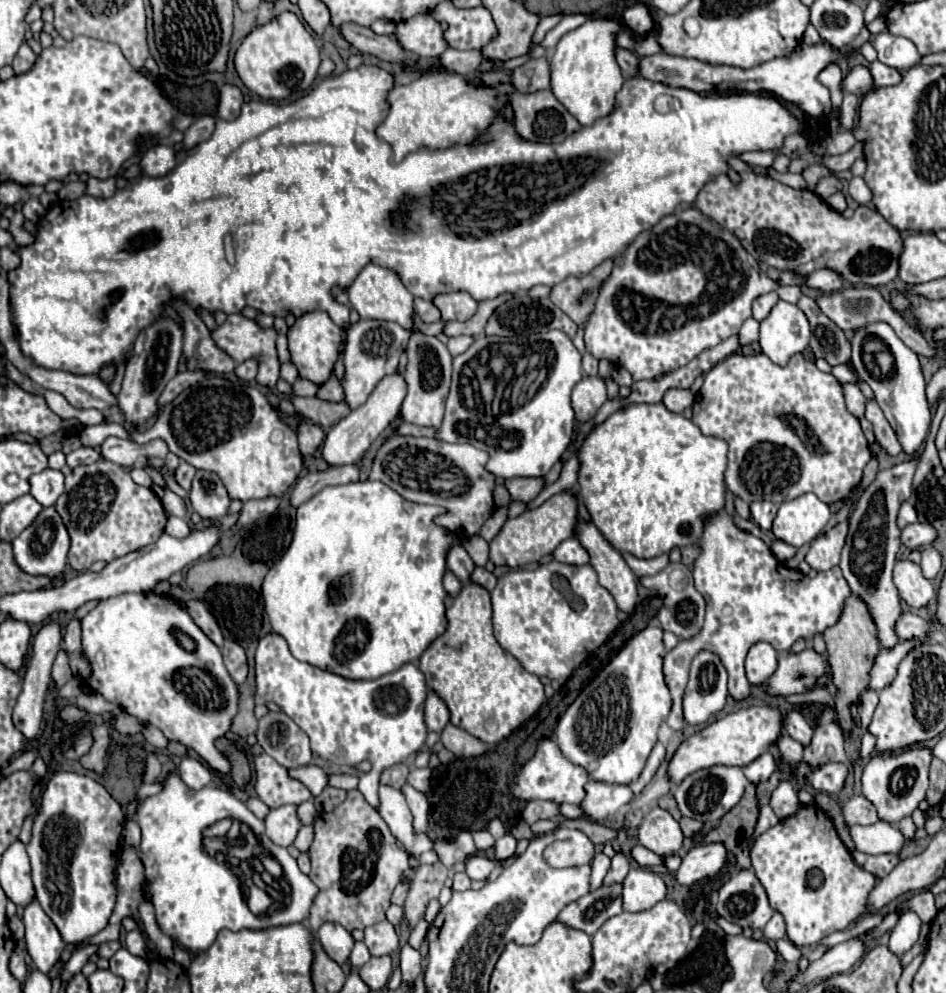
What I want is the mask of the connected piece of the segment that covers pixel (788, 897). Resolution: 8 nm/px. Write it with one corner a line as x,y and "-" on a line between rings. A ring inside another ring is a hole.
802,807
798,815
758,835
750,847
750,859
772,909
784,917
786,933
796,947
816,947
830,933
848,929
864,911
866,895
876,883
872,873
854,863
826,813
816,807

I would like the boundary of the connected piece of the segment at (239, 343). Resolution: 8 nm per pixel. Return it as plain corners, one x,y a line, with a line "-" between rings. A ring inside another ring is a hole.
228,315
224,325
218,325
212,333
214,343
228,353
236,363
242,363
246,359
256,358
259,363
259,371
256,380
264,387
276,387
276,381
280,377
280,363
276,357
276,331
274,329
260,329
252,319
246,319
242,315

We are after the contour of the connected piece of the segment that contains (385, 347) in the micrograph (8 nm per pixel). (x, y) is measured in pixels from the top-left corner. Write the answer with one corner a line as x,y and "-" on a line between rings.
362,319
350,327
350,331
346,335
344,357
342,357
344,379
340,381
340,385
344,389
344,401
348,403
348,407
352,411
368,399
370,391
374,391
374,387
378,385
378,381
384,375
390,375
390,371
394,371
394,367
398,367
400,353
404,351
408,339
410,339
408,329
402,329
396,323

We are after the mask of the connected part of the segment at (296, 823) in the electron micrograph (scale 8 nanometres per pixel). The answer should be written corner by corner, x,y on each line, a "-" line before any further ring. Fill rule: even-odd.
282,805
282,807
270,809
270,813
264,819
264,825
266,825
266,835
270,837
272,843
280,847
292,845
298,829
302,827
296,809
298,805

